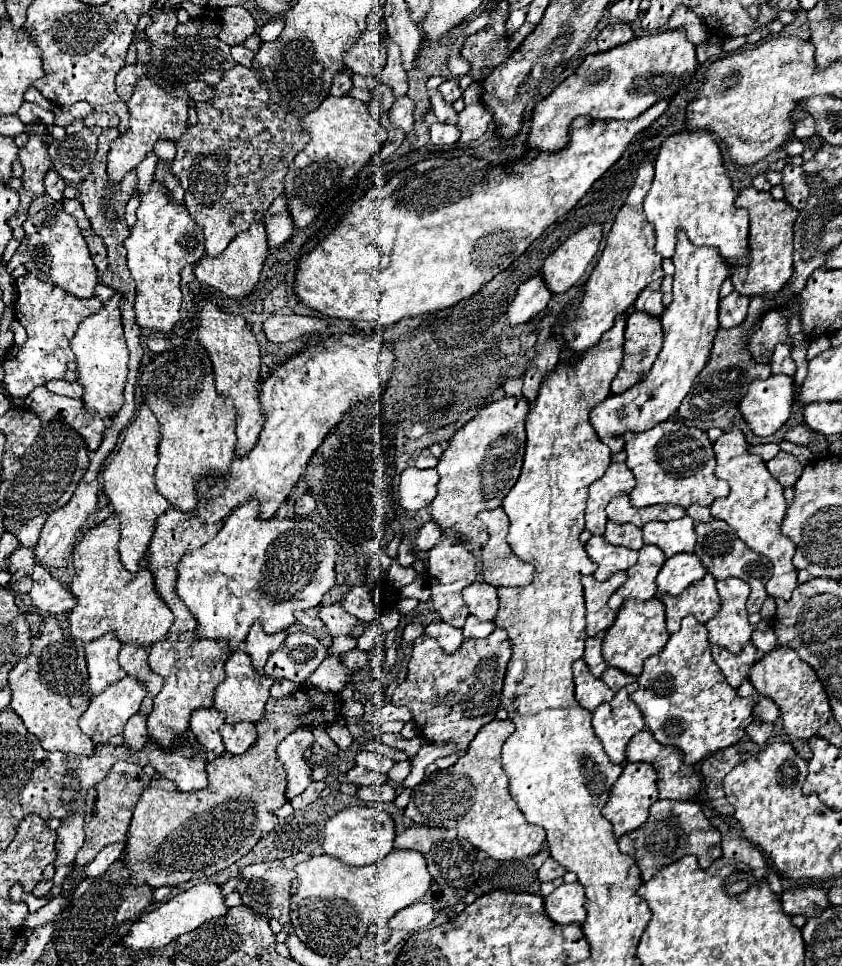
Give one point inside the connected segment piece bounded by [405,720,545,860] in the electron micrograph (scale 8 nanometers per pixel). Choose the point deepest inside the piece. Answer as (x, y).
(472, 796)

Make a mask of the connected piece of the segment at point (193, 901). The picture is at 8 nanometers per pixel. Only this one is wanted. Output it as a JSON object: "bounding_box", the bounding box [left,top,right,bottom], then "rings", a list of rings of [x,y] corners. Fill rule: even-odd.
{"bounding_box":[121,884,227,950],"rings":[[[197,884],[181,894],[177,894],[175,898],[167,900],[165,904],[161,904],[159,908],[143,914],[131,928],[129,932],[121,938],[121,944],[129,950],[151,950],[151,948],[163,948],[169,942],[173,942],[175,938],[179,938],[181,934],[193,932],[195,928],[199,928],[203,922],[217,918],[221,914],[227,914],[227,906],[225,906],[225,898],[221,896],[221,886],[217,884]]]}

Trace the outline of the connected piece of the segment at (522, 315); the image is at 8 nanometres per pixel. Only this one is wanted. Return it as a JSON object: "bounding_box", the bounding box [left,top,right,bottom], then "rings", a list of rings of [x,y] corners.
{"bounding_box":[507,276,551,326],"rings":[[[535,276],[529,282],[523,282],[507,310],[507,324],[519,326],[537,318],[539,314],[545,312],[549,300],[551,294],[547,286],[543,286],[543,280],[539,276]]]}

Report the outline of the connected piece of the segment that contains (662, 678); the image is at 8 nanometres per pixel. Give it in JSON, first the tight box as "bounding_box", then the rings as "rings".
{"bounding_box":[633,616,755,764],"rings":[[[693,616],[683,618],[681,630],[669,638],[667,646],[663,648],[663,654],[657,654],[645,660],[645,666],[641,676],[637,678],[637,684],[639,684],[639,690],[635,692],[633,700],[639,704],[643,718],[647,722],[647,728],[653,732],[657,742],[677,746],[683,752],[687,764],[697,764],[709,754],[737,744],[745,736],[745,728],[753,722],[755,702],[747,698],[737,698],[735,688],[727,684],[719,666],[711,658],[707,628],[699,624]]]}

